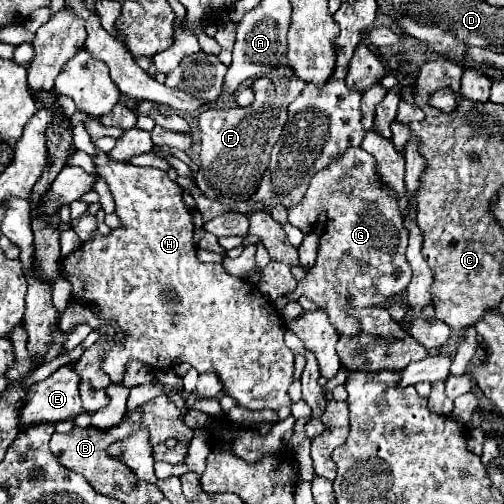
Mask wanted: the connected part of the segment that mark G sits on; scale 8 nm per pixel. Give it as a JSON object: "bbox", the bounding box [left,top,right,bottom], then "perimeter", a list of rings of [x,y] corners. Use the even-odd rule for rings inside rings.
{"bbox":[285,146,411,338],"perimeter":[[[351,146],[311,178],[303,200],[289,206],[289,220],[297,208],[321,208],[327,216],[327,224],[320,237],[315,266],[309,270],[309,276],[297,284],[297,290],[285,296],[289,300],[307,296],[327,312],[329,322],[341,336],[355,338],[361,334],[361,324],[347,312],[351,308],[383,306],[411,282],[411,266],[405,258],[409,232],[403,224],[397,192],[377,174],[377,160],[361,146]],[[355,168],[369,168],[369,182],[363,178],[365,174],[355,172]]]}

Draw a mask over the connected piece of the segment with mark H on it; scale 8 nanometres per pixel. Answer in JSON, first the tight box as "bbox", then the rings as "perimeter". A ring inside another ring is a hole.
{"bbox":[61,148,295,410],"perimeter":[[[99,148],[93,156],[93,164],[97,174],[109,184],[117,204],[117,214],[121,212],[119,216],[123,226],[113,230],[109,236],[96,231],[90,241],[81,243],[75,252],[61,260],[61,276],[71,284],[71,296],[75,300],[97,306],[97,316],[101,320],[113,320],[117,324],[97,328],[97,344],[111,346],[101,362],[101,368],[107,372],[111,382],[123,380],[127,362],[131,360],[153,370],[167,370],[169,366],[187,362],[197,372],[217,372],[223,392],[241,408],[279,410],[281,406],[291,406],[287,390],[293,382],[295,356],[291,356],[291,350],[283,340],[283,318],[253,282],[229,276],[221,264],[203,264],[197,260],[193,244],[195,210],[185,206],[183,188],[177,182],[171,182],[159,168],[117,162]],[[117,328],[121,330],[119,342],[115,340]]]}

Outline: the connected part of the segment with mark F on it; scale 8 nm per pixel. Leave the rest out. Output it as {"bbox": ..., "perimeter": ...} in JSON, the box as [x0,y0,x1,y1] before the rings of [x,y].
{"bbox":[195,66,305,206],"perimeter":[[[281,66],[253,82],[255,100],[247,108],[235,106],[201,112],[201,170],[197,172],[195,182],[207,198],[231,206],[233,202],[249,200],[255,194],[263,172],[269,166],[271,148],[277,144],[287,122],[287,106],[303,88],[305,82],[301,82],[289,66]]]}

